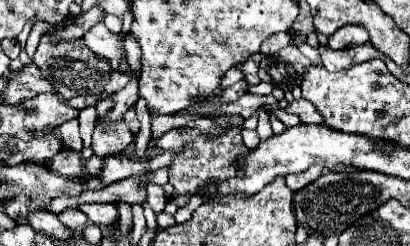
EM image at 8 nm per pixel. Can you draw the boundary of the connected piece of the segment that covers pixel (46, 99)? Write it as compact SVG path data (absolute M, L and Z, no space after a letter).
M42 92L32 100L34 106L34 114L30 116L30 124L38 130L38 134L42 134L46 130L48 124L52 126L60 126L66 120L72 120L78 116L78 108L72 108L68 104L68 100L60 100L60 96L52 96L52 92Z

